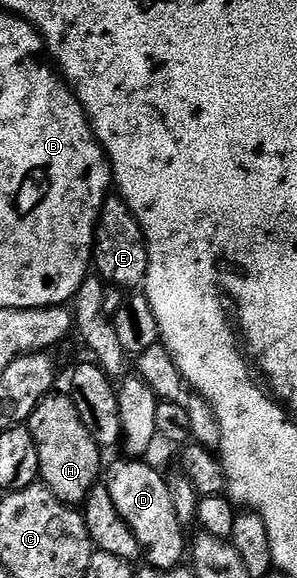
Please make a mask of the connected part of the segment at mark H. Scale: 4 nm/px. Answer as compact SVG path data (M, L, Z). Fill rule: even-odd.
M68 393L49 394L37 405L35 412L31 412L27 428L39 452L40 481L65 505L80 507L99 485L103 474L103 450L97 445L91 432L87 432L87 424L83 424L79 408L75 408L72 397Z

